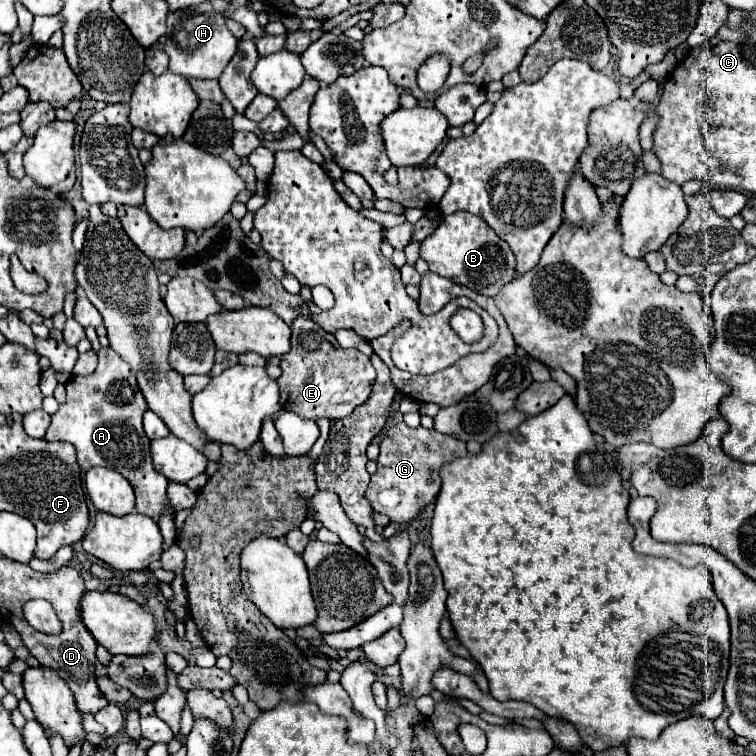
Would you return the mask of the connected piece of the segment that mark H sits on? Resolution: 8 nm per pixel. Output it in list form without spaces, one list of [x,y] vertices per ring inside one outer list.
[[[208,1],[170,13],[166,25],[168,25],[166,29],[168,41],[164,45],[164,51],[170,57],[168,69],[176,75],[194,77],[194,79],[218,79],[224,67],[228,65],[230,57],[238,49],[238,39],[226,27],[224,15],[216,13]]]

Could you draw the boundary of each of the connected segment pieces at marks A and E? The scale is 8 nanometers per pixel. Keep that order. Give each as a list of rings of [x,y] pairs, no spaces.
[[[100,347],[98,367],[88,377],[72,377],[66,383],[68,399],[52,415],[52,423],[46,431],[46,441],[66,441],[76,447],[76,459],[80,469],[108,467],[124,475],[136,493],[136,511],[160,519],[162,511],[176,515],[166,497],[166,477],[152,467],[150,439],[142,429],[142,415],[148,409],[144,395],[132,375],[128,363],[124,363],[110,347]]]
[[[298,317],[292,323],[292,347],[282,357],[280,369],[282,375],[278,377],[278,385],[282,409],[306,419],[324,417],[334,421],[350,415],[368,399],[370,385],[374,385],[376,379],[376,371],[364,353],[340,347],[336,337],[316,325],[310,317]]]

